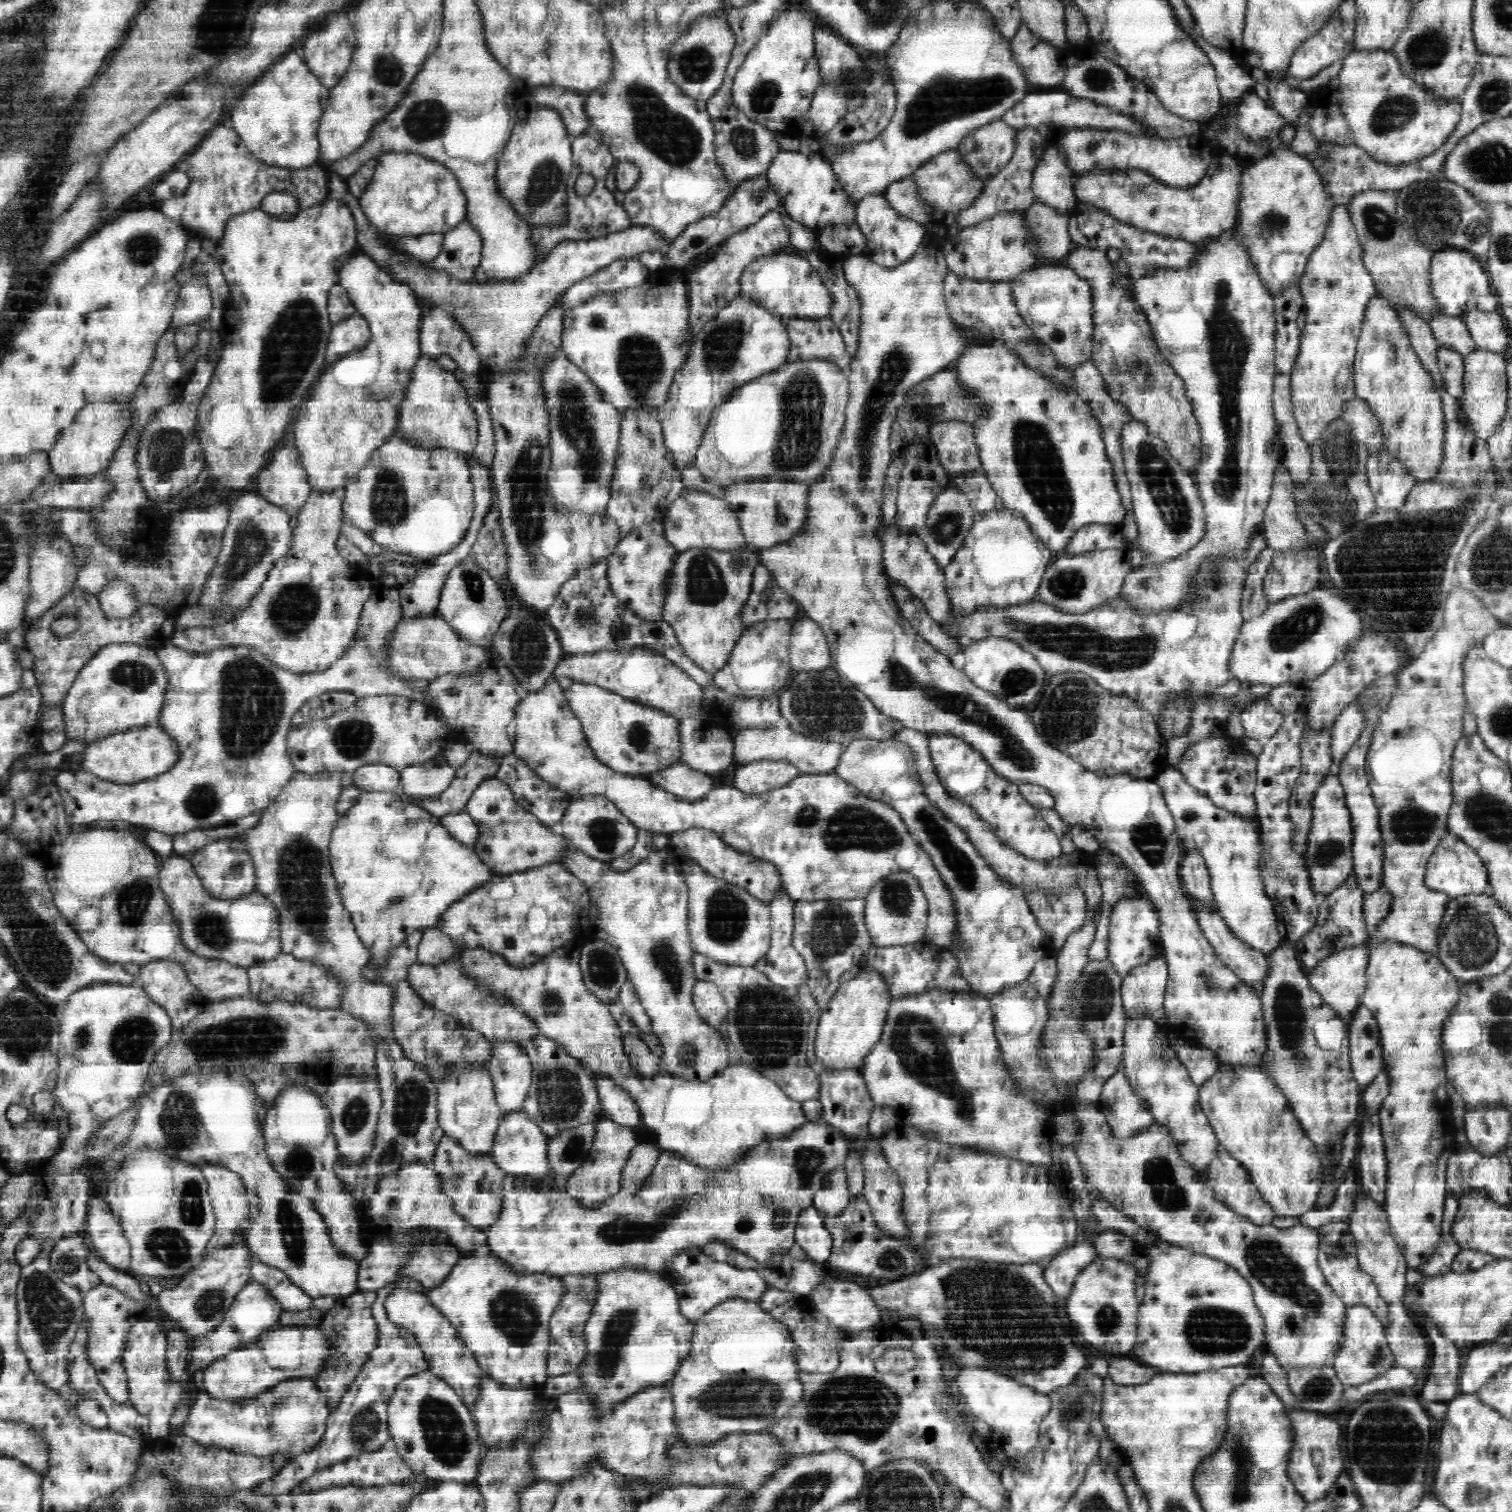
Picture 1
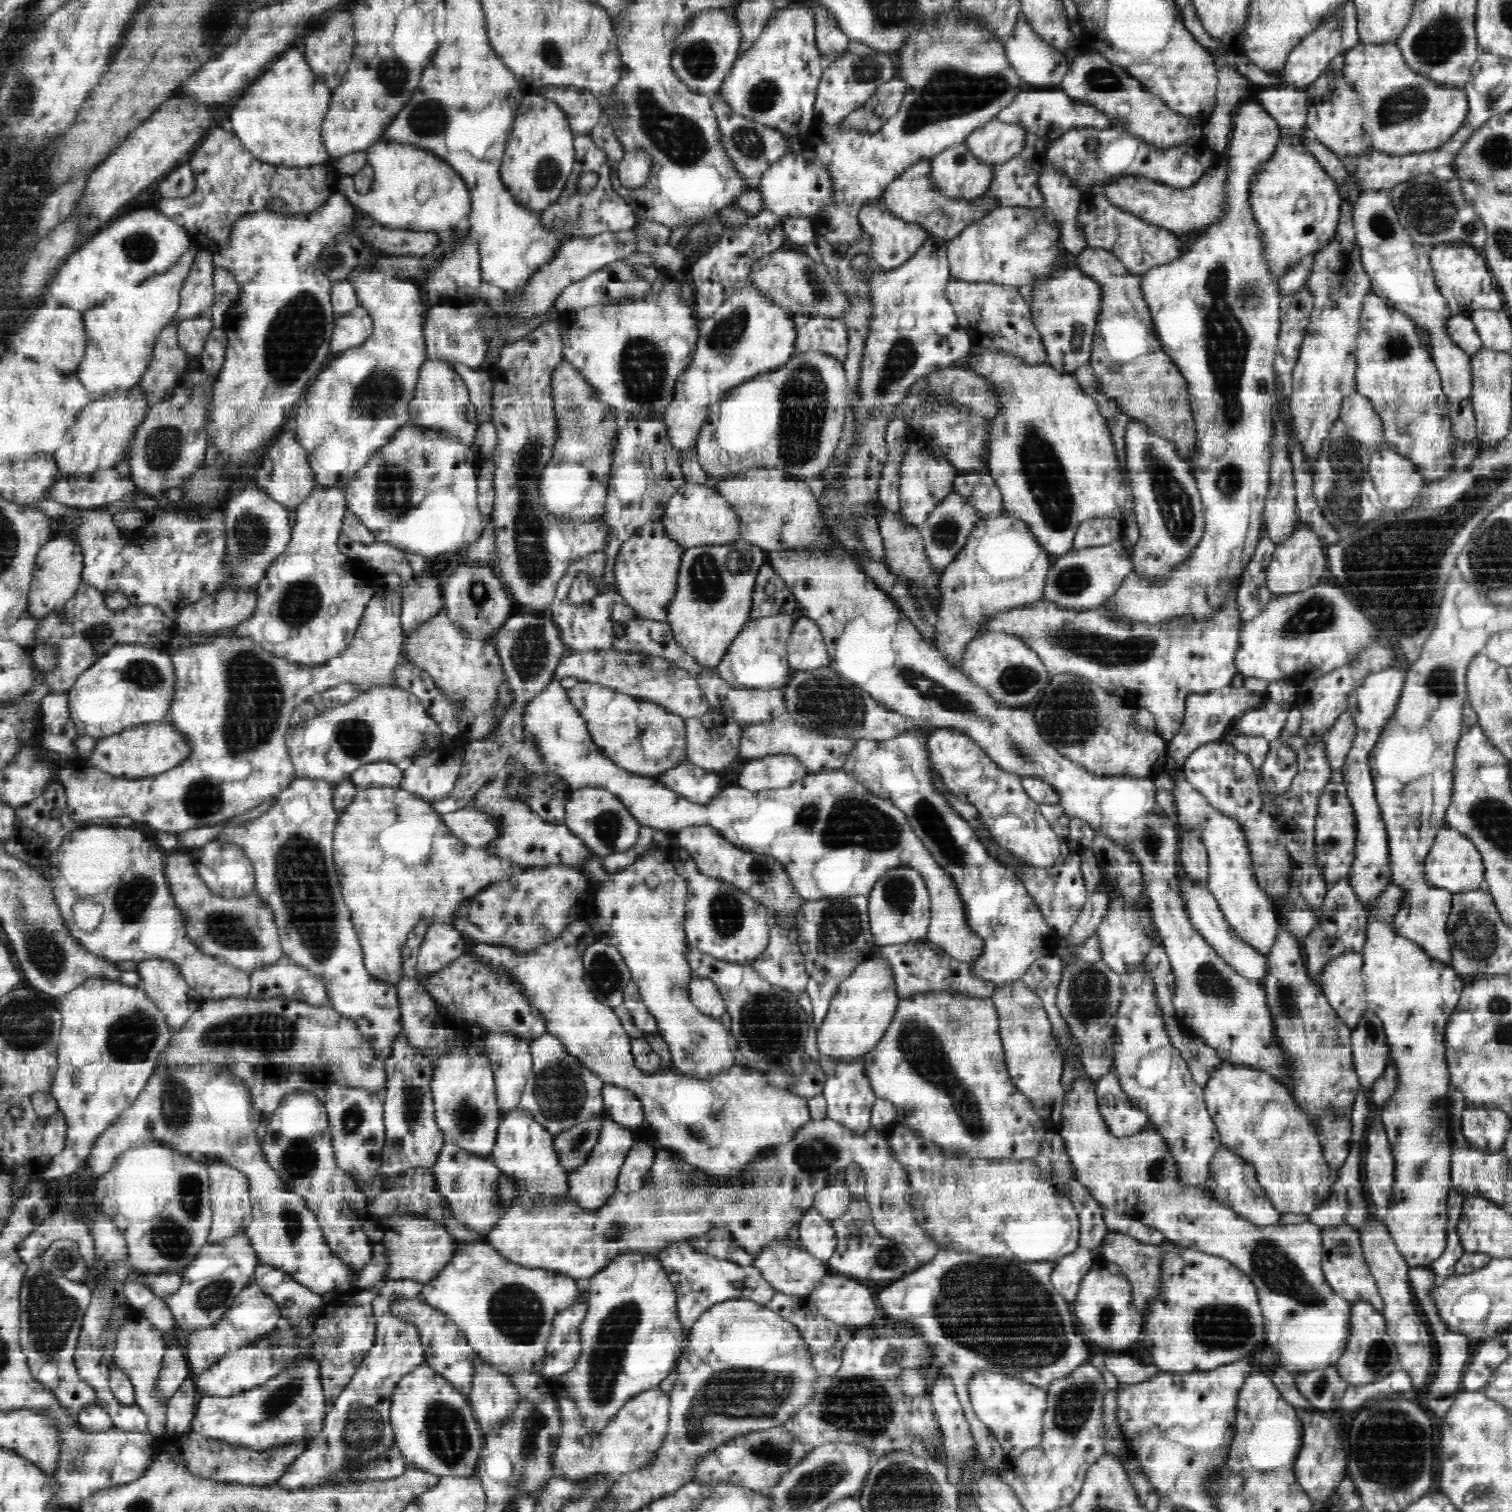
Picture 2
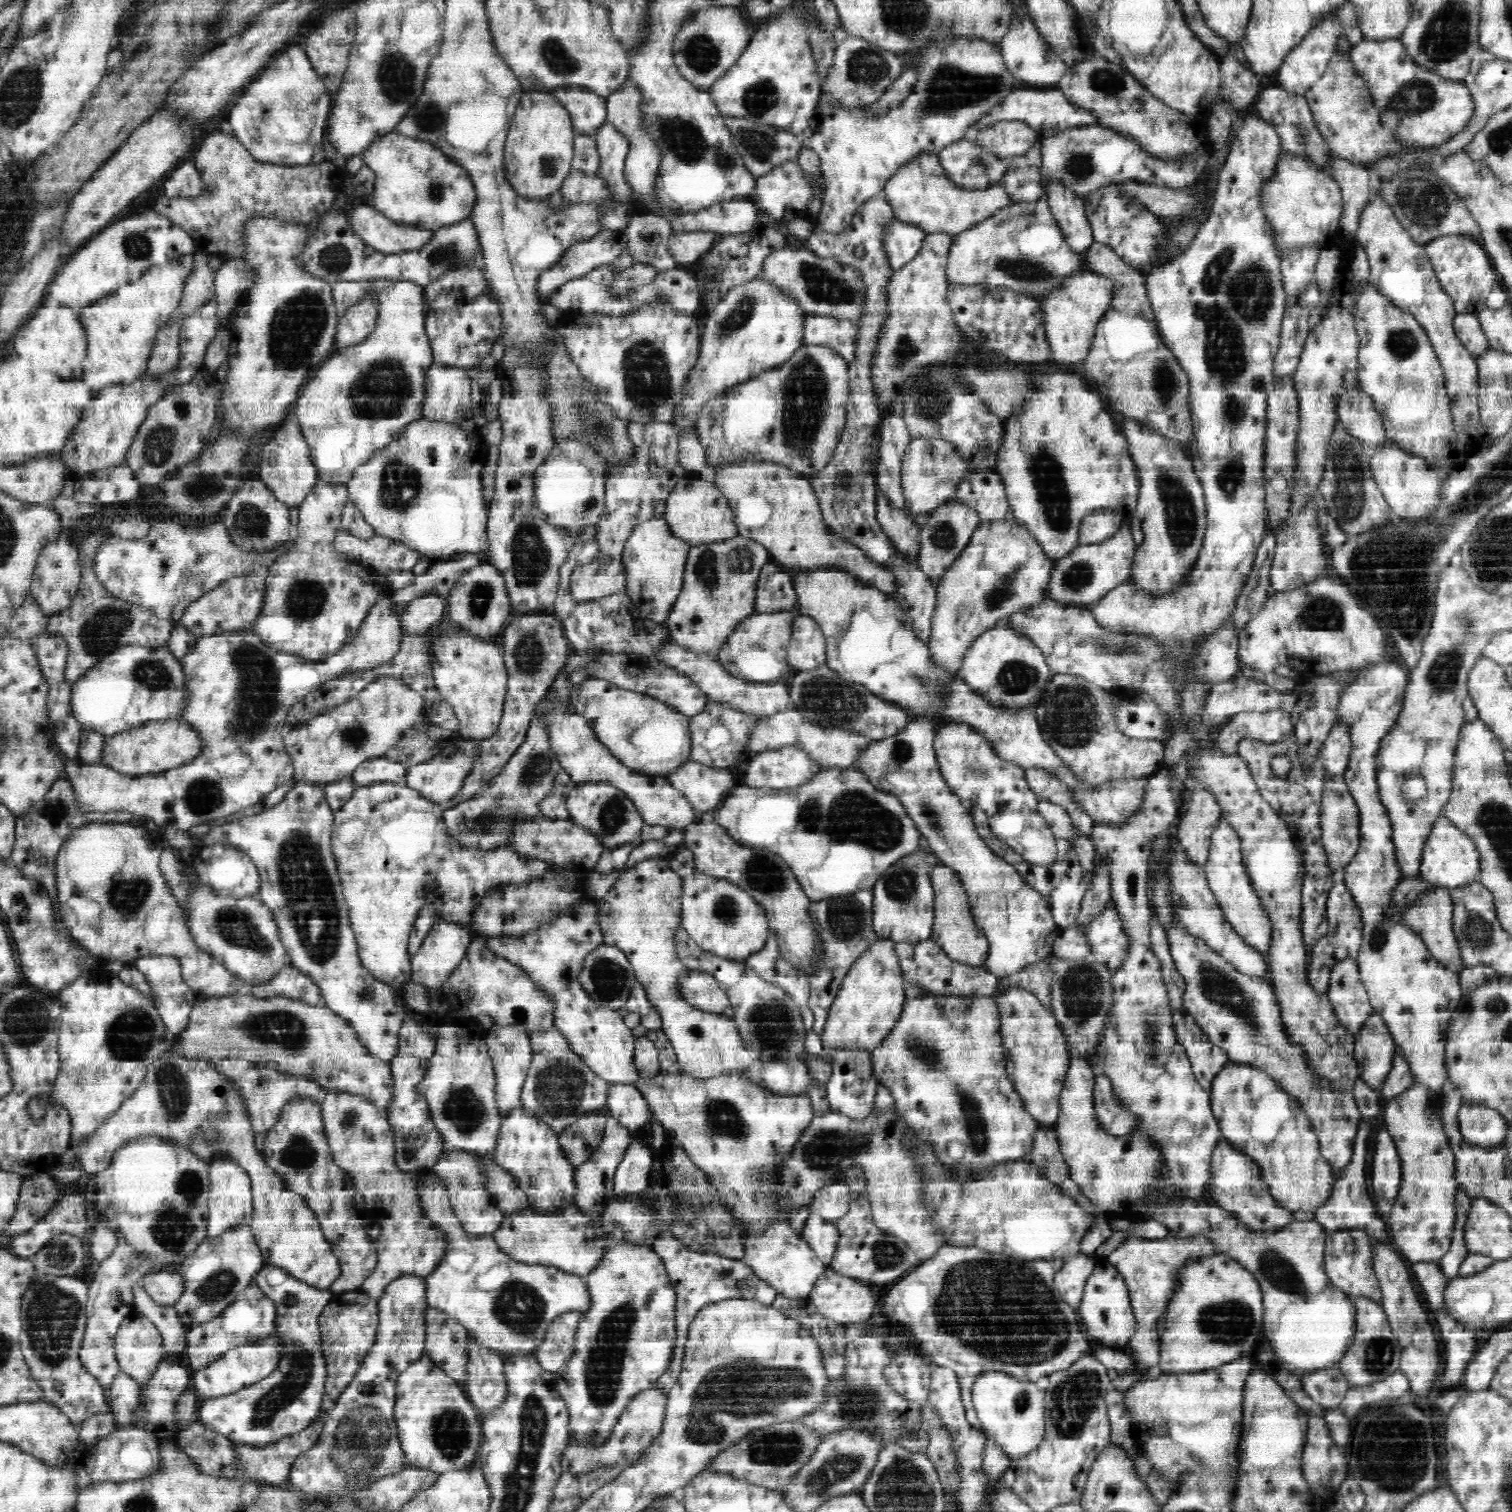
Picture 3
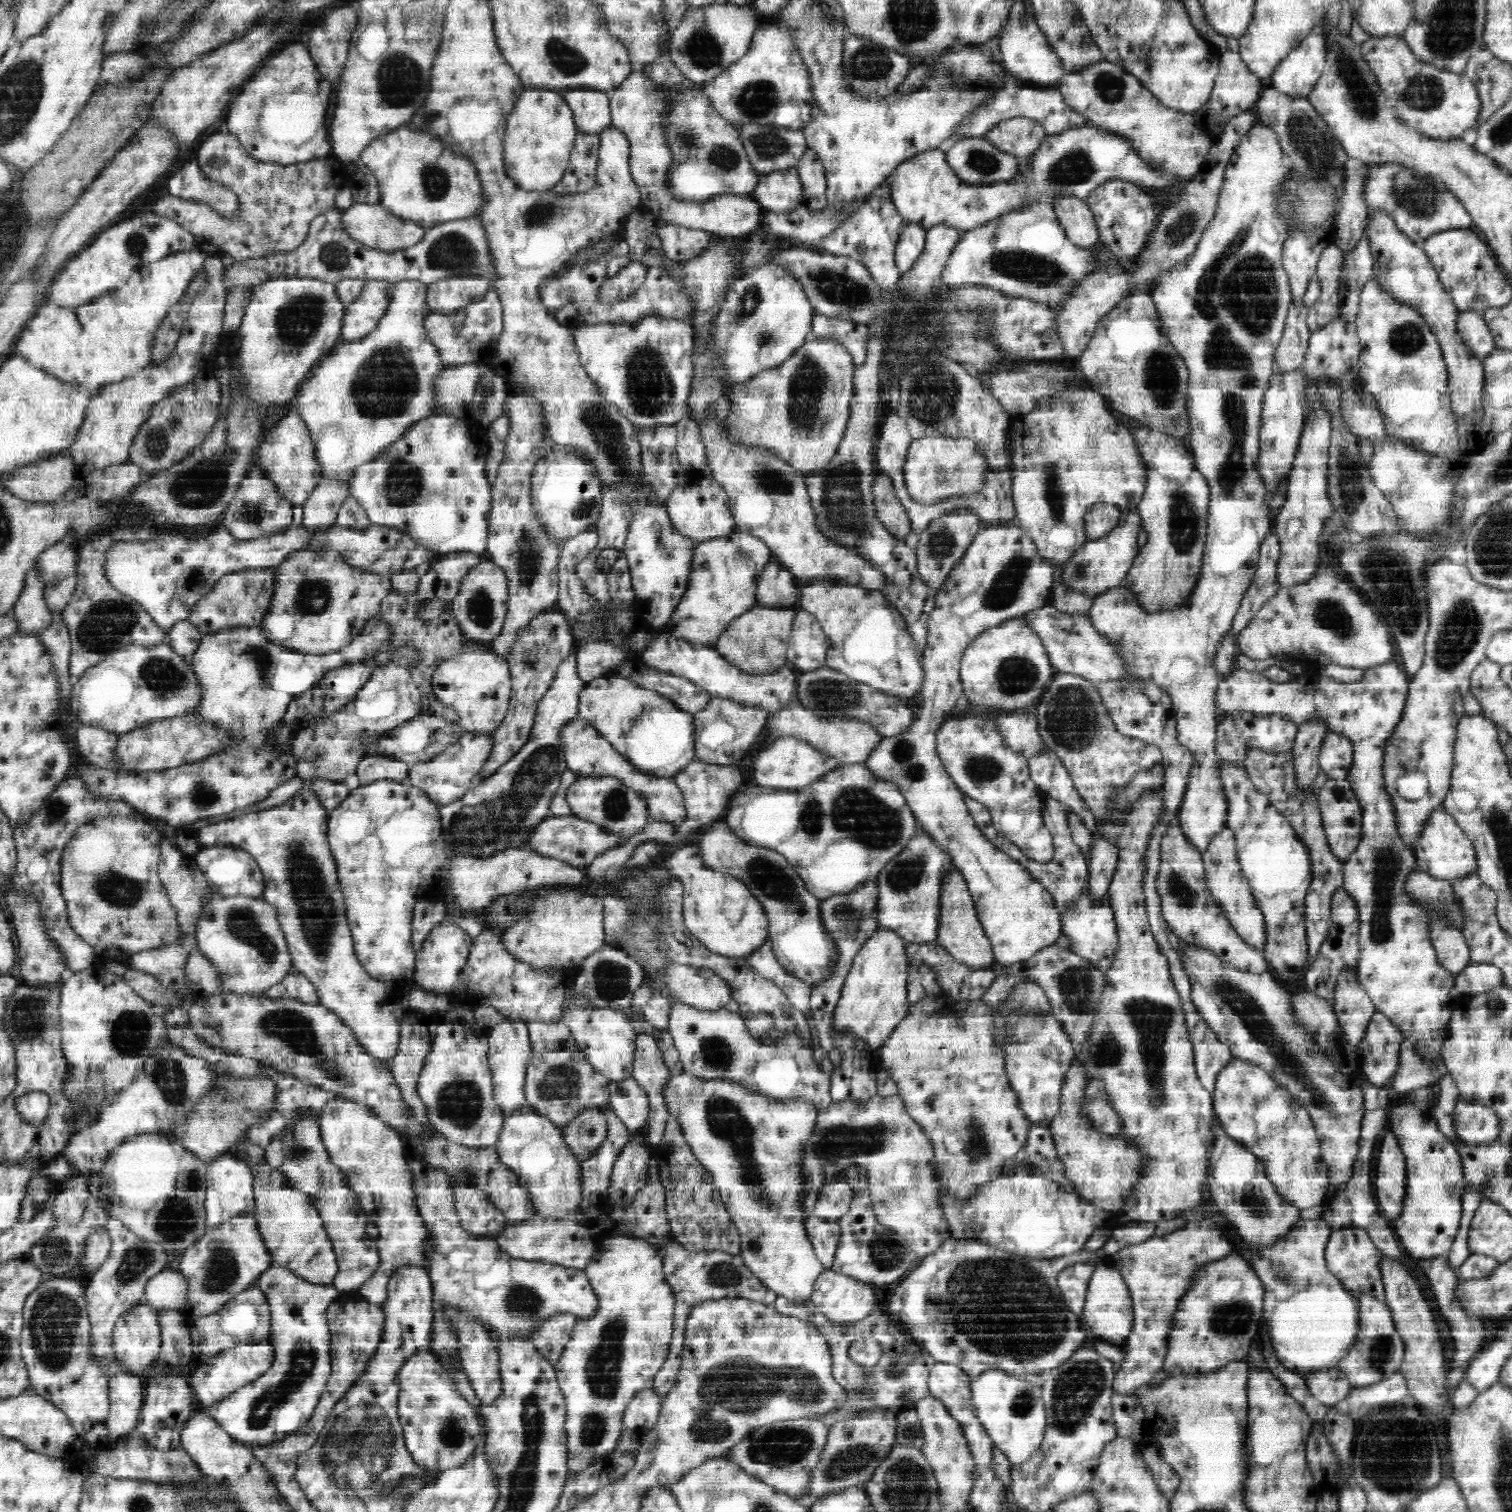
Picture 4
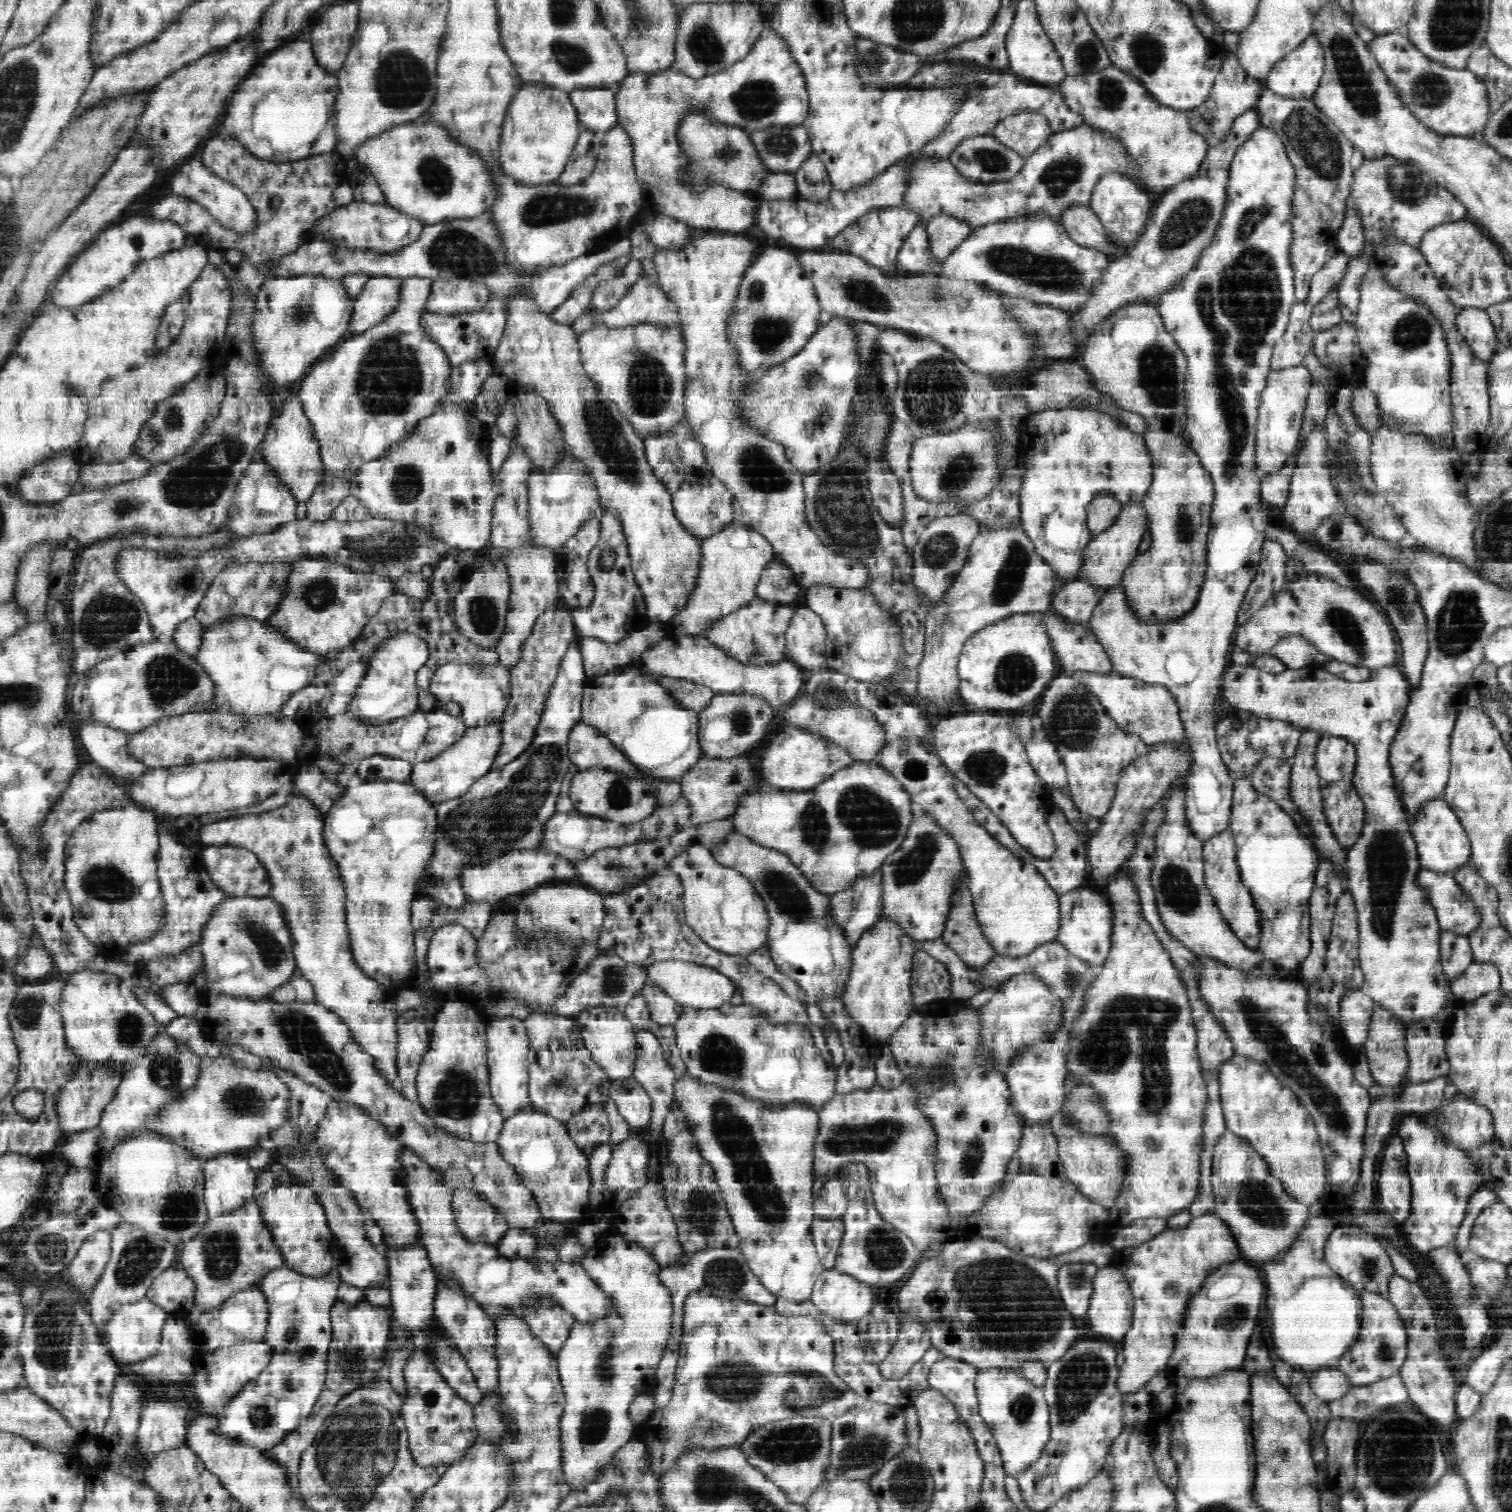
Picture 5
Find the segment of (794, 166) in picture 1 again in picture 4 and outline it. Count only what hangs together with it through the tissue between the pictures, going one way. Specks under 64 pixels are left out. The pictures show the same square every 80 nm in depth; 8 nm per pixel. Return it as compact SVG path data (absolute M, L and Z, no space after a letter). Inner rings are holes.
M796 168L760 175L751 197L762 209L788 212L803 202L803 186Z

